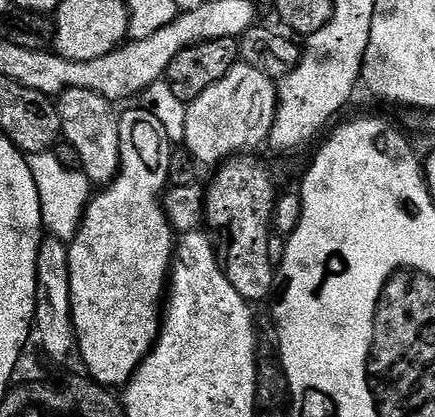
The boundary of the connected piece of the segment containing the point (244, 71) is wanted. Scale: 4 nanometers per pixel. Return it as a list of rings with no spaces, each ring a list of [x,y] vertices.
[[[240,61],[217,85],[211,85],[201,97],[186,104],[182,146],[204,168],[214,168],[236,155],[254,152],[254,147],[262,143],[264,146],[270,140],[278,104],[276,80]]]

